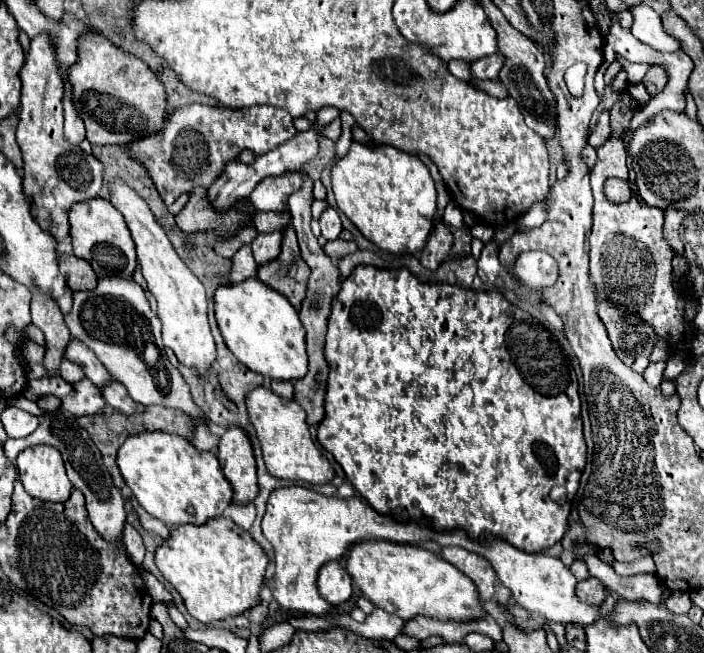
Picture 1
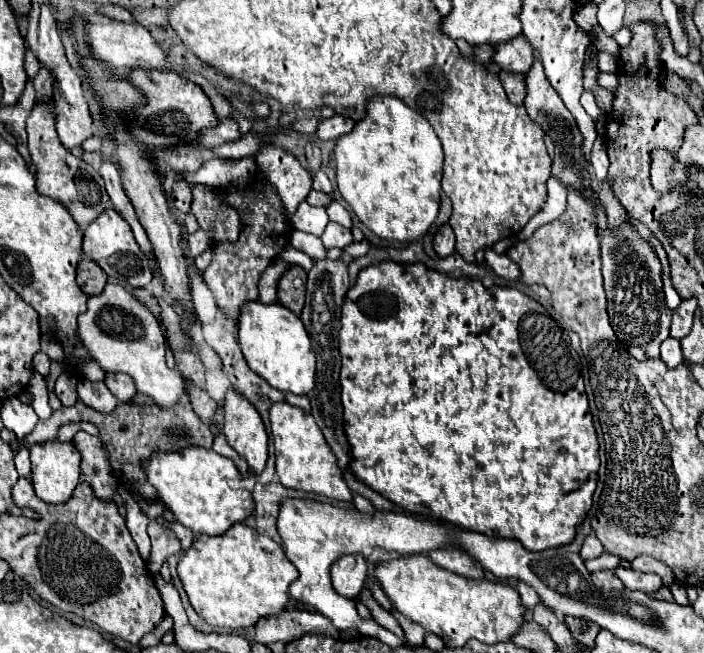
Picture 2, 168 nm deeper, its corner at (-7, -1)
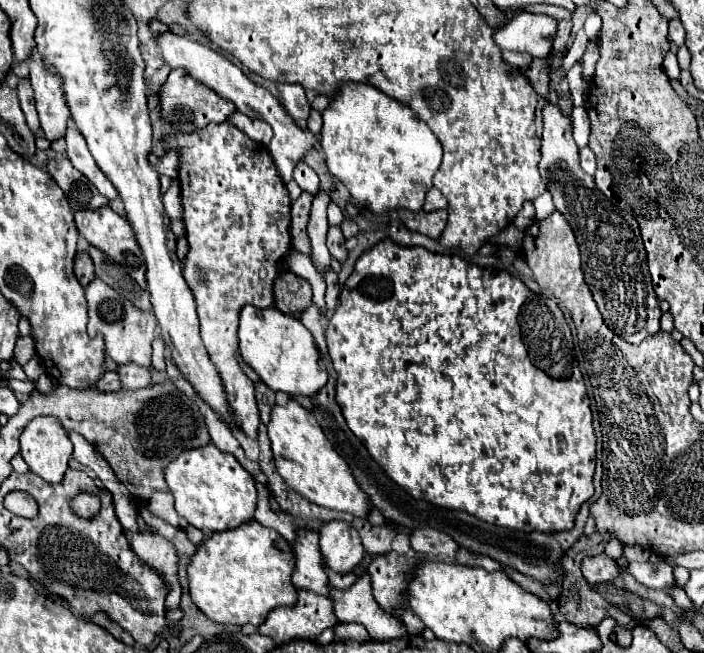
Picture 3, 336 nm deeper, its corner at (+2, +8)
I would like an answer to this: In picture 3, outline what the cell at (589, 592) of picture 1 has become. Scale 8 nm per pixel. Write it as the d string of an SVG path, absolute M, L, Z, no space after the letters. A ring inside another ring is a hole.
M605 553L593 555L593 557L585 557L581 563L581 571L585 575L585 579L593 585L593 583L605 583L605 581L613 581L619 577L619 567L615 563L615 559L611 559Z

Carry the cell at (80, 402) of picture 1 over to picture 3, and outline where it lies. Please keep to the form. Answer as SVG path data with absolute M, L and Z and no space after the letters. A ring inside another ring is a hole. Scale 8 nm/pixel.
M107 371L107 373L103 375L103 379L99 379L97 389L99 389L99 391L119 391L119 389L121 389L119 375L117 375L115 371Z

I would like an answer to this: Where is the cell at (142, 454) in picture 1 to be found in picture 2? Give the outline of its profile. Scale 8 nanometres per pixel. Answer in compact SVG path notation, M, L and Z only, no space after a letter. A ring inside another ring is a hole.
M186 446L172 452L158 450L152 452L150 458L142 460L142 470L146 472L148 482L156 488L164 506L194 534L222 534L254 510L252 494L238 486L238 480L242 478L238 468L214 450L206 450L202 446Z

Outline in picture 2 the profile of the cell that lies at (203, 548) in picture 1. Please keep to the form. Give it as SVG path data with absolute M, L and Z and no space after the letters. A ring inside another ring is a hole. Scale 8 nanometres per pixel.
M238 522L220 536L198 534L178 562L178 576L200 618L210 626L236 630L282 612L288 602L288 586L296 580L298 572L280 544Z

